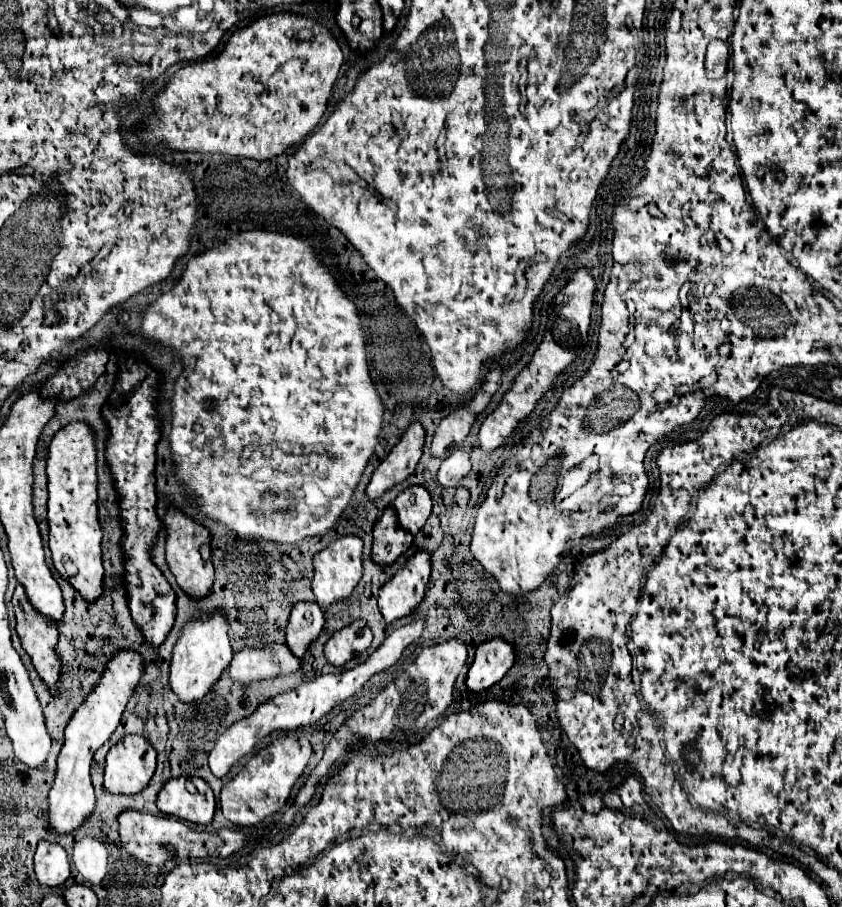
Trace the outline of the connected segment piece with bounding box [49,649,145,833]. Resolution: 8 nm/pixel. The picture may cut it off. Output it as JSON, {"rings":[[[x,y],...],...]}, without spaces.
{"rings":[[[121,649],[117,651],[111,661],[107,663],[105,671],[101,673],[101,681],[91,689],[87,699],[81,703],[81,707],[71,717],[67,729],[65,729],[65,743],[57,759],[57,775],[53,789],[49,791],[49,815],[51,815],[51,827],[57,833],[71,833],[77,827],[83,825],[83,821],[93,813],[95,809],[95,793],[89,777],[93,753],[109,741],[113,731],[117,729],[121,715],[141,681],[141,675],[145,673],[145,659],[133,651],[133,649]]]}

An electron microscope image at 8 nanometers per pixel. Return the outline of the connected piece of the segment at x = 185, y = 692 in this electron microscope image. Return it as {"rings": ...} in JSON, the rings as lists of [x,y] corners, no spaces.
{"rings":[[[213,609],[203,619],[189,619],[189,623],[185,623],[185,627],[181,627],[177,645],[173,647],[169,683],[171,683],[171,689],[179,695],[179,699],[183,703],[195,703],[205,693],[209,693],[213,683],[221,677],[223,669],[231,663],[233,651],[231,651],[227,631],[229,631],[227,617],[219,609]]]}

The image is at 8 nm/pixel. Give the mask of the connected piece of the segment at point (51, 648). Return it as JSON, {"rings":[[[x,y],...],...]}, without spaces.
{"rings":[[[17,587],[15,593],[13,593],[13,607],[15,607],[15,617],[17,617],[17,633],[19,633],[19,639],[21,639],[21,643],[23,643],[23,649],[25,649],[27,655],[31,657],[33,667],[35,667],[35,671],[41,675],[41,679],[45,681],[49,693],[55,697],[55,695],[59,695],[57,681],[59,681],[59,677],[61,677],[61,673],[63,673],[59,653],[55,651],[55,649],[57,649],[59,631],[57,631],[57,627],[55,627],[53,621],[49,621],[47,617],[39,615],[37,611],[33,611],[33,607],[31,607],[31,603],[27,601],[25,591],[23,591],[21,587]]]}

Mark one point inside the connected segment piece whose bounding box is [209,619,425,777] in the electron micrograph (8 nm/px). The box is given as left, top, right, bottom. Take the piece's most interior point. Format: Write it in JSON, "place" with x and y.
{"place":[310,701]}

